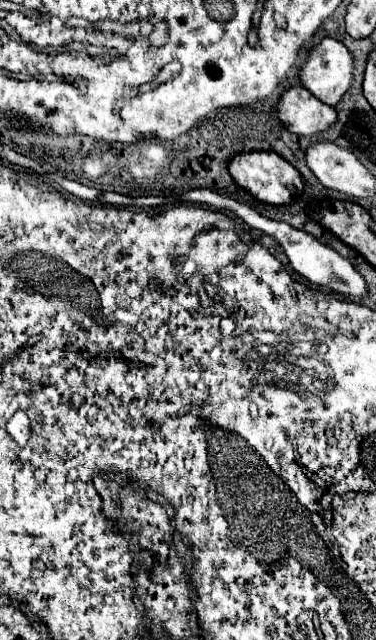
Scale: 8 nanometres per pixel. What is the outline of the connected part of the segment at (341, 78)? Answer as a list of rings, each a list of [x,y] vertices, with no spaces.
[[[327,36],[309,50],[299,80],[315,98],[335,106],[351,86],[353,58],[339,40]]]

